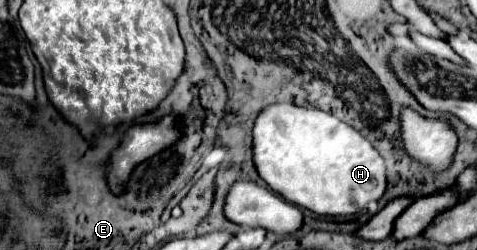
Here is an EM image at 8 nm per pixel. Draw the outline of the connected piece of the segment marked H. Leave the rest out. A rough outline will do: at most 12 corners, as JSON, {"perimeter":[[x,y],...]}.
{"perimeter":[[265,107],[259,177],[323,217],[387,191],[385,161],[313,107]]}

